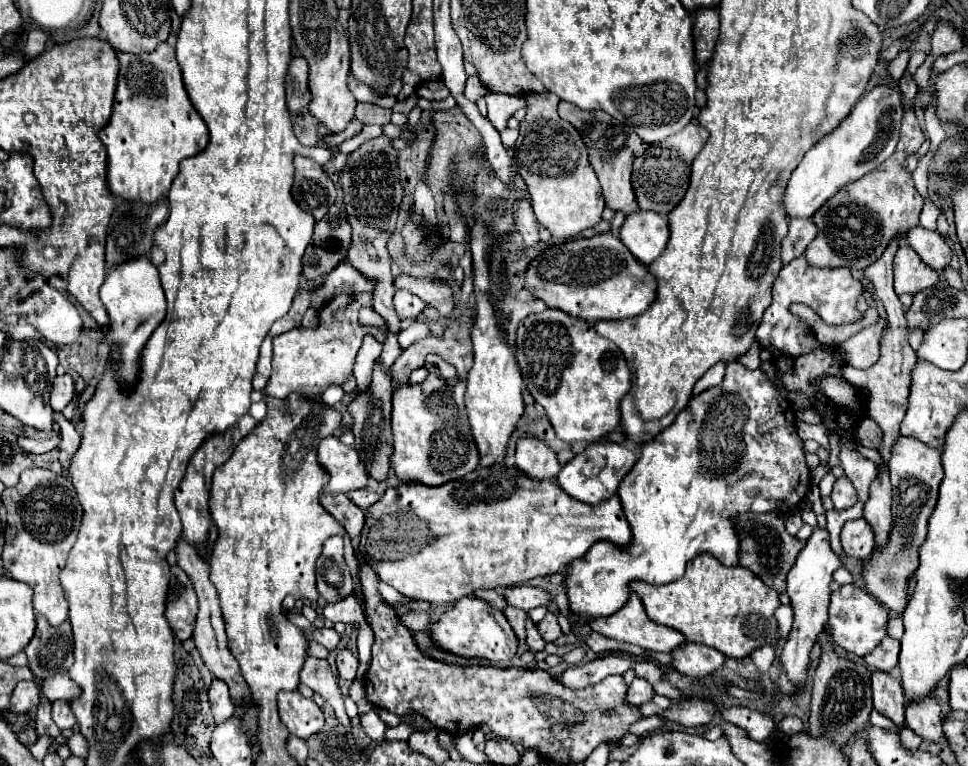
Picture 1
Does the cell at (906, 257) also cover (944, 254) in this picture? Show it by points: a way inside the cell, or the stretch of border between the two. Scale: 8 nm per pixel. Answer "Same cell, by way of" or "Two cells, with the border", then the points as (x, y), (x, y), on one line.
Two cells, with the border (905, 239), (919, 254), (924, 264), (941, 273)

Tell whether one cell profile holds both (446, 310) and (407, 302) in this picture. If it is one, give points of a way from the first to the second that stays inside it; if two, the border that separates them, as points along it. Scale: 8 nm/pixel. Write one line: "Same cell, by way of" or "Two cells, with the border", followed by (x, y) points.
Two cells, with the border (396, 290), (410, 291), (411, 293), (418, 295), (421, 299), (423, 299), (423, 301), (426, 301), (426, 303)

